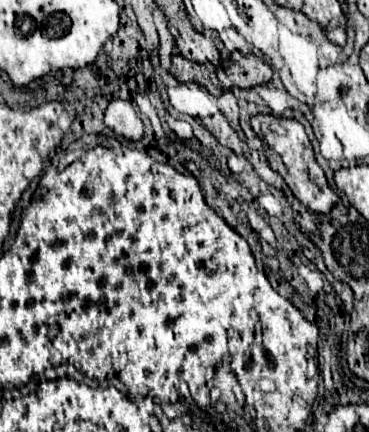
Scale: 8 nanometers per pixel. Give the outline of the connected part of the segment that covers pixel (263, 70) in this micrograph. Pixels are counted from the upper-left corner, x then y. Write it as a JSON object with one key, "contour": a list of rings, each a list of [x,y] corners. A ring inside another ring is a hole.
{"contour":[[[234,51],[231,63],[225,69],[233,84],[241,89],[249,89],[271,80],[273,71],[262,58]]]}

